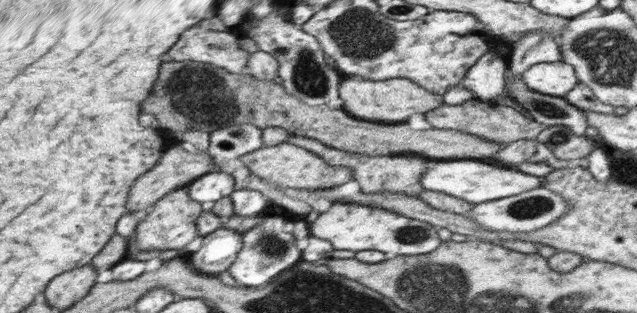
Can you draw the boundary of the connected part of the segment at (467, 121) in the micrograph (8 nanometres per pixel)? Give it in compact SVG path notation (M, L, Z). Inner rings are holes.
M471 98L457 105L445 105L445 107L437 107L437 111L429 111L429 115L425 115L425 119L431 123L431 127L435 129L451 129L451 131L461 131L461 133L469 133L499 145L507 145L517 141L518 139L535 139L536 135L545 127L543 124L537 123L527 115L525 111L516 111L507 106L491 106L486 102L480 102Z

